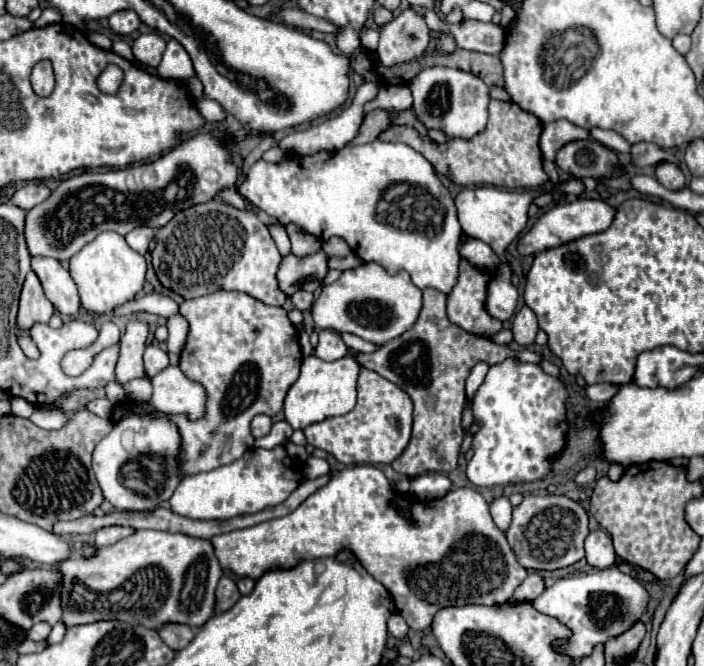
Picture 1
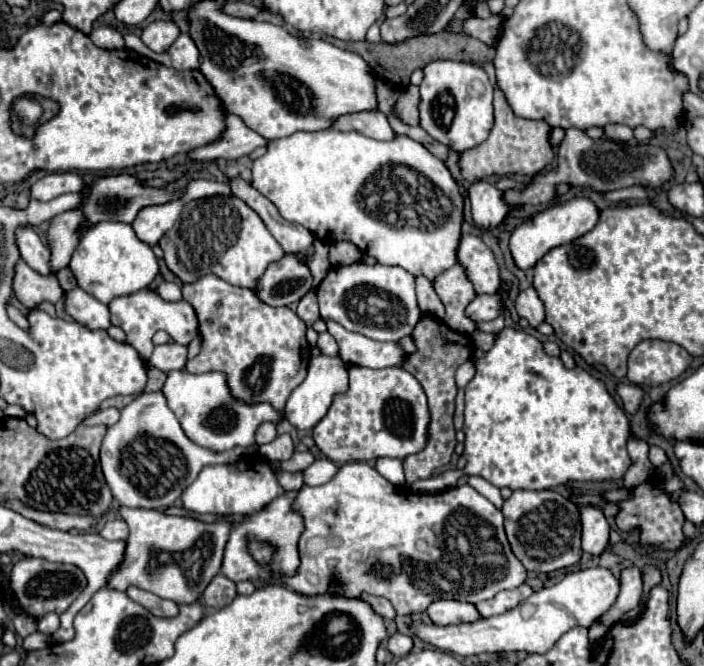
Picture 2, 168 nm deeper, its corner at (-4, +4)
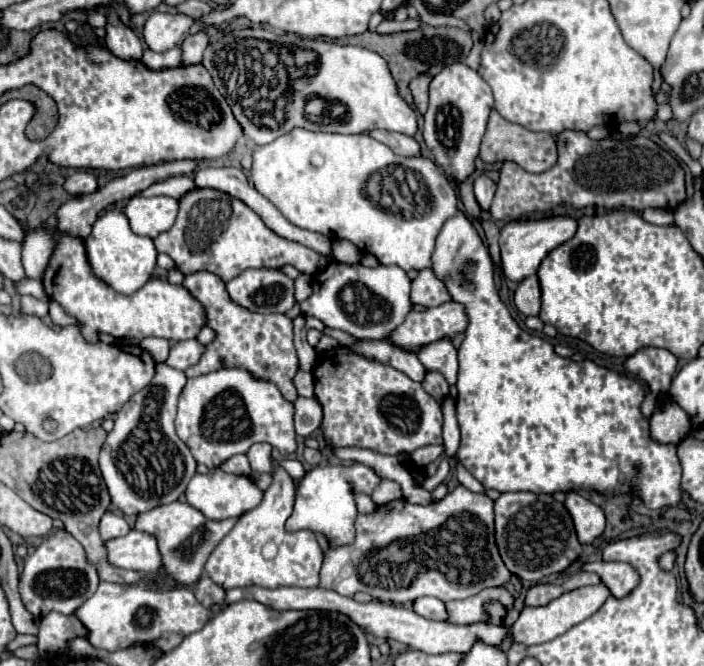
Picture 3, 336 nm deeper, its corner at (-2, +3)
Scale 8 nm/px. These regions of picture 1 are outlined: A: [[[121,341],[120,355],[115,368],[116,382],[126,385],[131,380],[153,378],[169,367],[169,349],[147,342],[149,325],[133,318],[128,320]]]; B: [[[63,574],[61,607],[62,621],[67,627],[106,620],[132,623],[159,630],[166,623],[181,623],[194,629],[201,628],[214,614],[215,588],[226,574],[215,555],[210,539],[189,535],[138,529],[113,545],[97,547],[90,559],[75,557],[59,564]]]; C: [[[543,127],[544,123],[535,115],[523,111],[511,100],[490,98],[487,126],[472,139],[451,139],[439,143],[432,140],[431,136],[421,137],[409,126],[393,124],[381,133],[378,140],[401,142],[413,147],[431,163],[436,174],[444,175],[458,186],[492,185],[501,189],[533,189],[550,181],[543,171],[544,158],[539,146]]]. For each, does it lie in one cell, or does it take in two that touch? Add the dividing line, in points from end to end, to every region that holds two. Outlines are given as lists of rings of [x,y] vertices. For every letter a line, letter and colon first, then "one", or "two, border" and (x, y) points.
A: two, border (148, 345), (143, 354), (143, 373), (145, 376)
B: one
C: one

